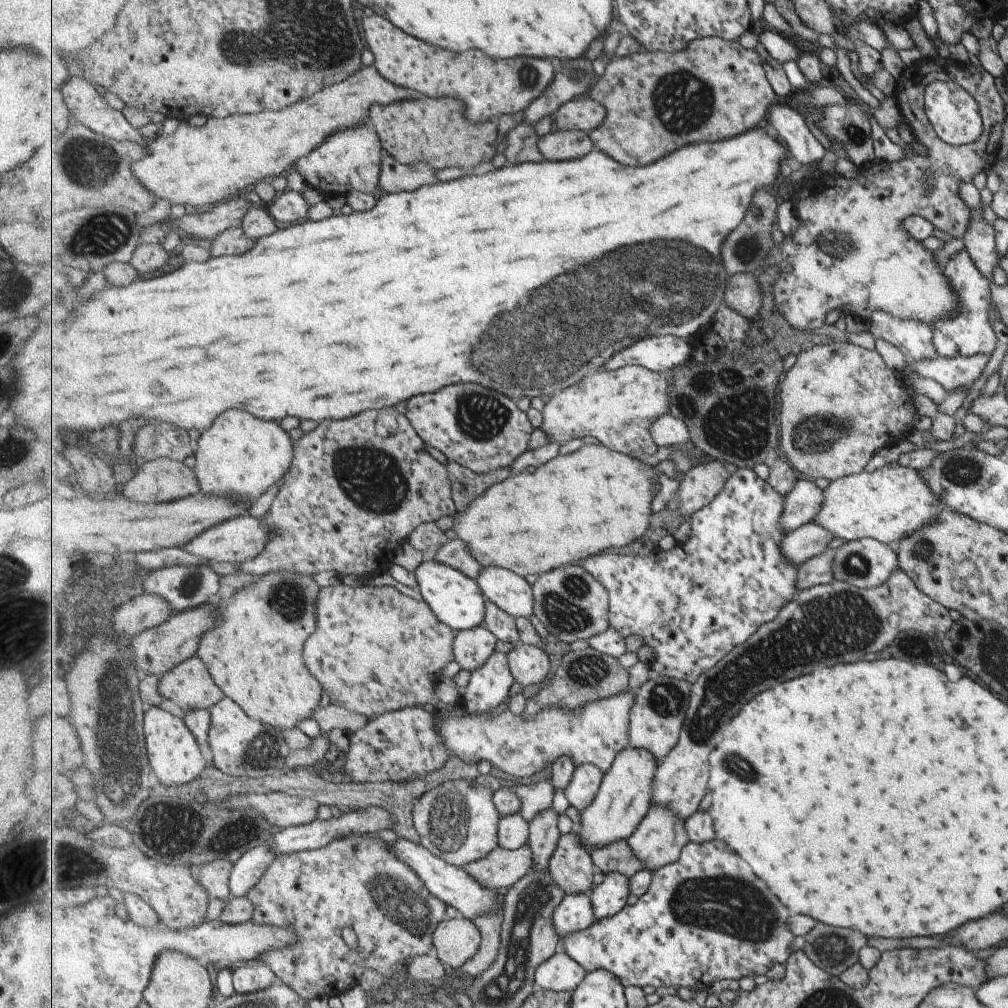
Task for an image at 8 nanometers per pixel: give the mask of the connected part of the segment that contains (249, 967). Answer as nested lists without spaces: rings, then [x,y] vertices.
[[[260,960],[245,962],[232,974],[235,992],[239,995],[267,990],[278,982],[276,974]]]

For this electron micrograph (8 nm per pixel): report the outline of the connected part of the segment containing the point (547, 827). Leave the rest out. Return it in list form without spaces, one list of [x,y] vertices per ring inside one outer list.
[[[547,808],[539,816],[535,816],[530,822],[530,841],[528,844],[533,848],[536,855],[534,870],[547,870],[550,868],[550,860],[553,858],[561,838],[561,832],[557,828],[555,810]]]

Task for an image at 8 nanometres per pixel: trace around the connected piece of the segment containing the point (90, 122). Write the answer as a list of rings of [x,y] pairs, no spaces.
[[[76,74],[71,78],[65,84],[64,96],[69,100],[69,110],[74,120],[109,138],[136,142],[146,149],[148,141],[139,134],[139,130],[131,126],[123,111],[108,104],[103,95],[97,92],[95,85],[84,77]]]

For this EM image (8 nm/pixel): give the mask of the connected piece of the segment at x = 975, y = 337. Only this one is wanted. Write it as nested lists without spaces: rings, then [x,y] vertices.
[[[963,246],[963,250],[955,252],[951,258],[945,260],[941,274],[945,274],[951,290],[957,294],[959,310],[957,310],[957,316],[937,320],[930,327],[935,352],[945,358],[957,358],[957,356],[969,358],[975,355],[987,356],[987,354],[991,354],[997,340],[991,329],[991,324],[988,322],[988,312],[992,303],[989,285],[987,280],[979,274],[977,268],[973,266],[965,246]]]

